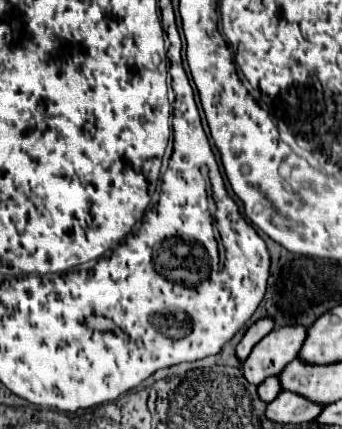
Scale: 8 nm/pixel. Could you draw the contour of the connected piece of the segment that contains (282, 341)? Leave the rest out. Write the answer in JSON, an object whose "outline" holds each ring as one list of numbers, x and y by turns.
{"outline":[[283,326,269,332,261,342,255,344,249,358,243,362,241,370,249,384,261,384,269,376,277,376,285,364,295,360,299,354,299,344,303,344,307,328,303,326]]}

